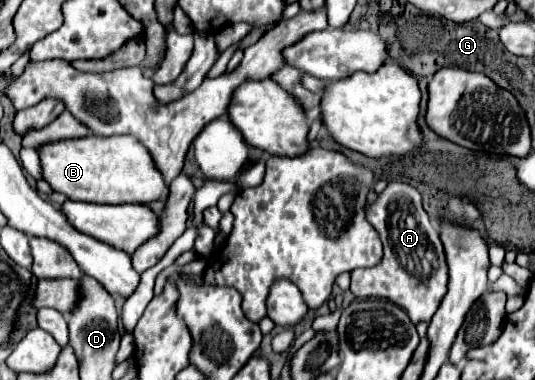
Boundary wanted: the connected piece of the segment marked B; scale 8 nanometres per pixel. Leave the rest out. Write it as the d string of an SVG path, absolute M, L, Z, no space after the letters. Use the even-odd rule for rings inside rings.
M97 136L69 138L43 144L37 148L43 180L53 192L65 194L69 200L95 204L139 204L165 200L169 188L161 172L155 168L151 154L133 136Z

